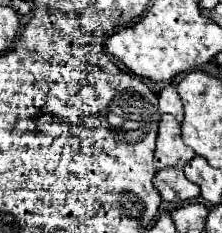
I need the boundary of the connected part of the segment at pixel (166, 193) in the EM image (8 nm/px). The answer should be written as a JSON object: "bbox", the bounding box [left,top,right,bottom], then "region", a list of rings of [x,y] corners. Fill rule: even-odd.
{"bbox":[154,167,200,203],"region":[[[168,167],[162,169],[154,175],[154,187],[158,189],[162,201],[172,201],[172,203],[180,203],[180,201],[188,201],[188,199],[196,199],[200,195],[200,187],[192,181],[188,181],[184,177],[182,169],[176,167]]]}

